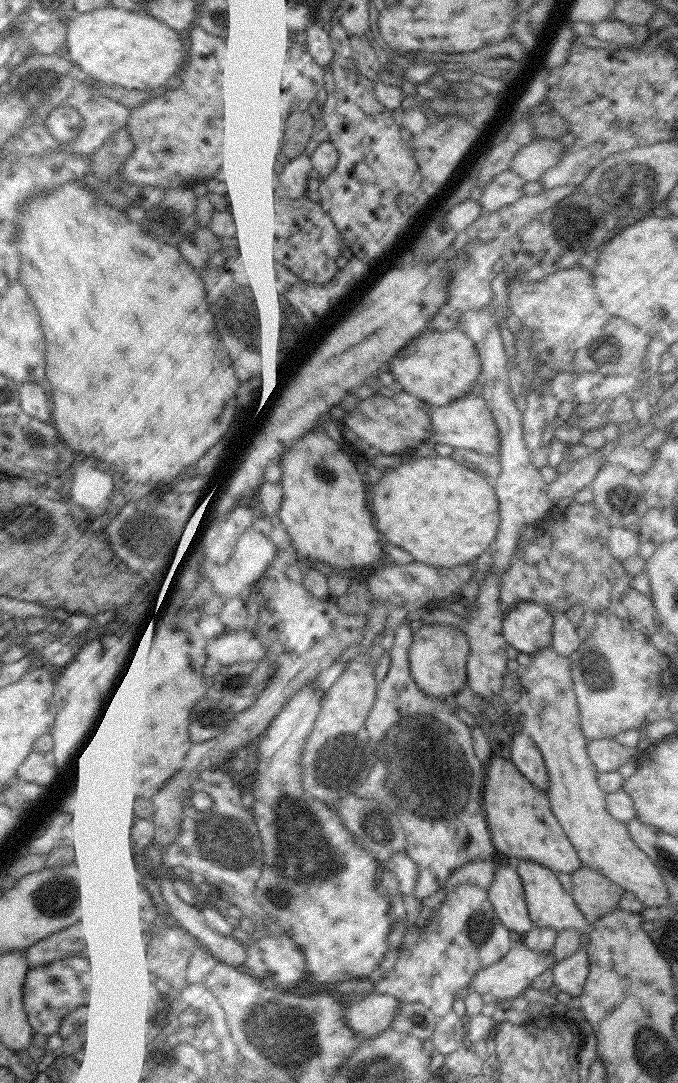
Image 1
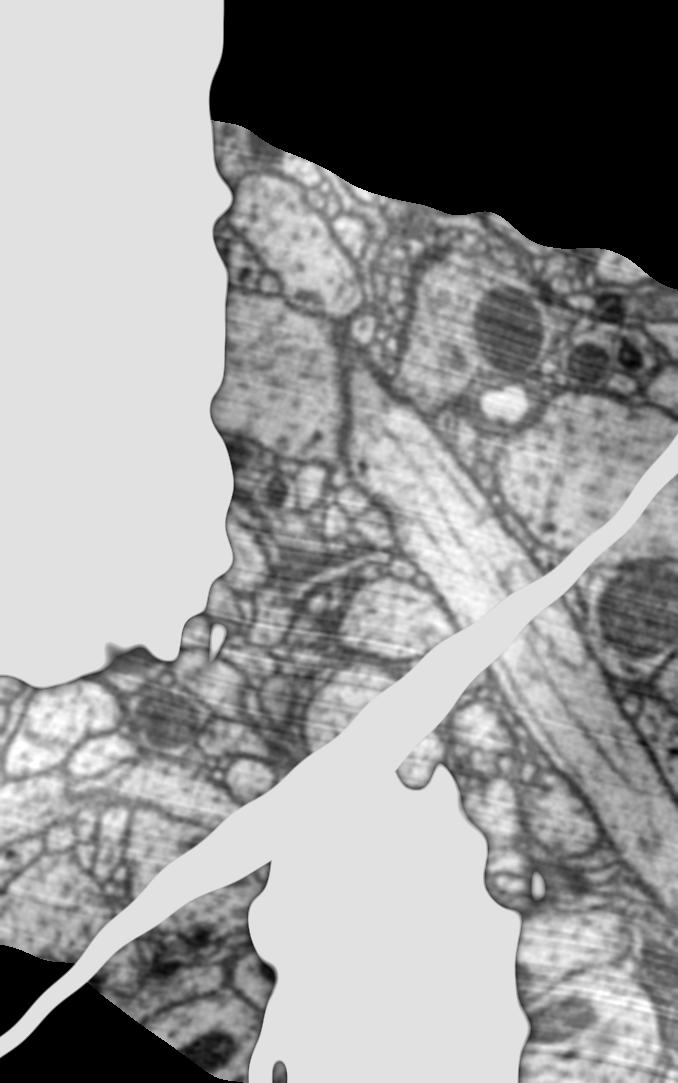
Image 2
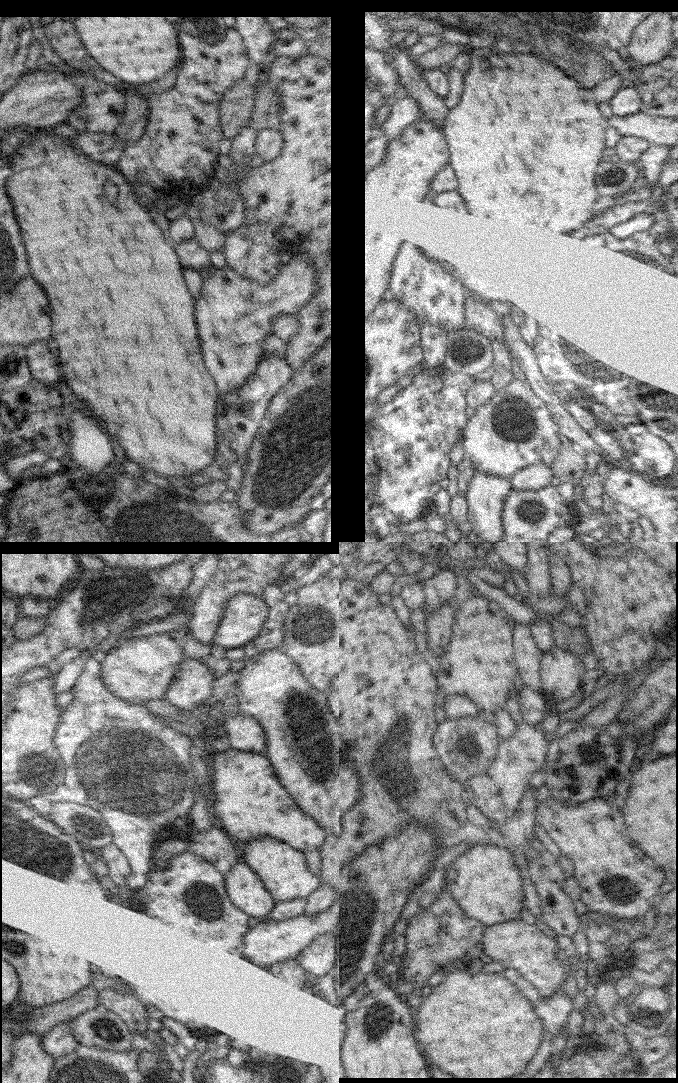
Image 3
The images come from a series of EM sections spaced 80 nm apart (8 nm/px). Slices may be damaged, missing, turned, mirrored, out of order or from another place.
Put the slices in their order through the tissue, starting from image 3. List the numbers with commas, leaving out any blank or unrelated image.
3, 1, 2

